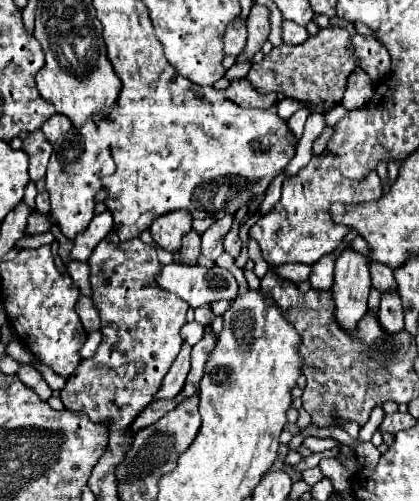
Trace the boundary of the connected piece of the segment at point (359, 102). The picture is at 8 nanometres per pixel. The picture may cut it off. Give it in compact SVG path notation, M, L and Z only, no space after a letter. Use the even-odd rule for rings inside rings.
M357 68L347 80L347 92L341 100L341 106L345 106L347 110L357 110L367 104L367 100L373 96L373 90L375 84L369 74L363 68Z

